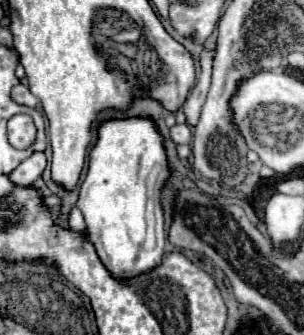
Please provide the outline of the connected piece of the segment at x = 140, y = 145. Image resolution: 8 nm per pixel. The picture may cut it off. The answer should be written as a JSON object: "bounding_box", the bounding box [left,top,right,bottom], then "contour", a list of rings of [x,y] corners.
{"bounding_box":[78,118,170,280],"contour":[[[126,118],[126,120],[106,120],[100,124],[98,128],[98,142],[90,152],[90,166],[88,166],[88,174],[86,180],[82,182],[80,188],[80,198],[78,198],[78,208],[84,214],[86,220],[86,228],[88,228],[88,240],[94,244],[94,250],[98,254],[98,258],[102,260],[102,264],[108,268],[108,272],[118,278],[118,280],[128,280],[128,278],[136,278],[136,274],[146,274],[148,270],[154,270],[156,266],[160,266],[162,256],[164,256],[164,244],[166,244],[166,234],[164,234],[164,214],[162,214],[162,206],[160,206],[160,188],[162,184],[168,180],[170,170],[168,170],[168,160],[166,160],[166,150],[162,146],[162,136],[156,130],[156,124],[150,118]]]}

